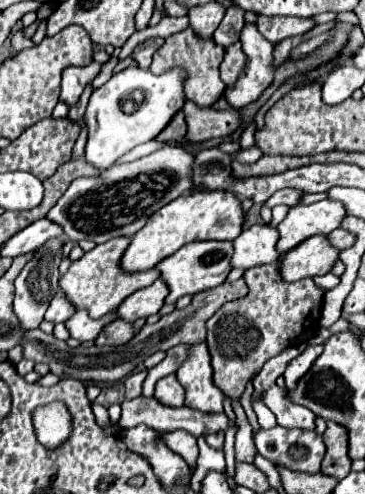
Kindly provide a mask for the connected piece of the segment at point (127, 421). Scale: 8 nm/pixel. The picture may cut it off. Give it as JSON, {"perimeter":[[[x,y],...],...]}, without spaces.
{"perimeter":[[[140,396],[131,401],[123,401],[121,403],[121,419],[117,421],[121,429],[131,429],[137,425],[147,425],[155,431],[175,431],[175,429],[185,429],[195,437],[207,437],[209,433],[217,433],[217,431],[227,431],[231,427],[231,421],[225,413],[197,413],[189,407],[167,407],[161,405],[154,397]]]}

